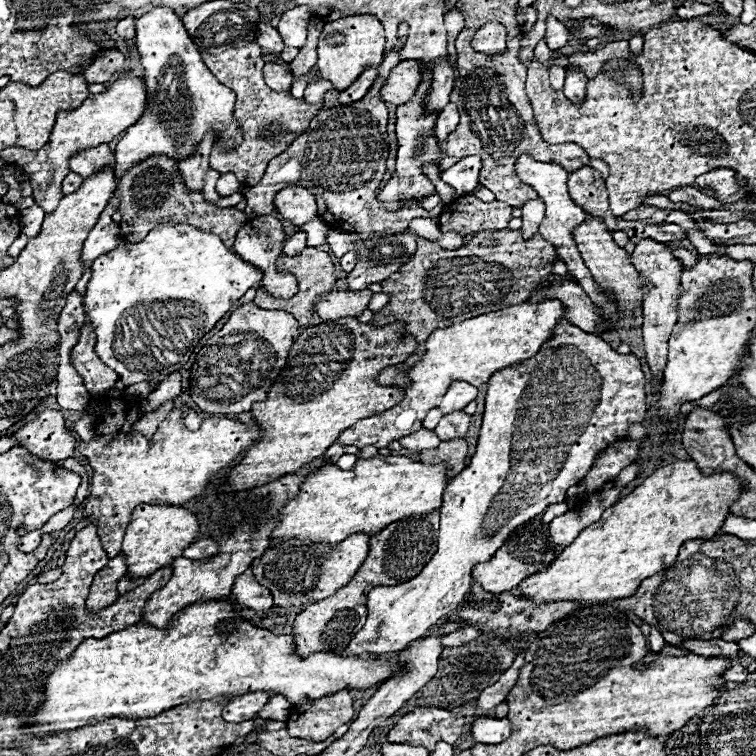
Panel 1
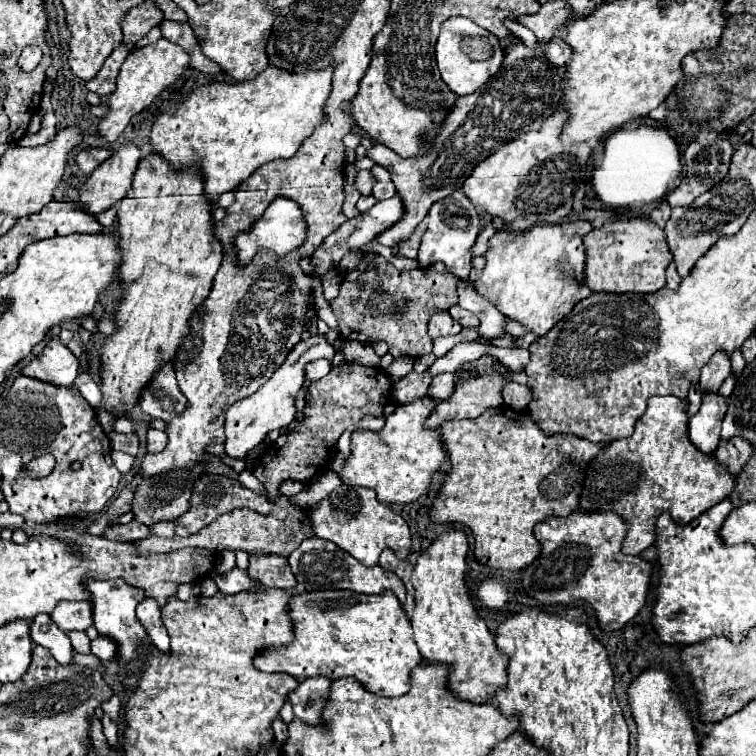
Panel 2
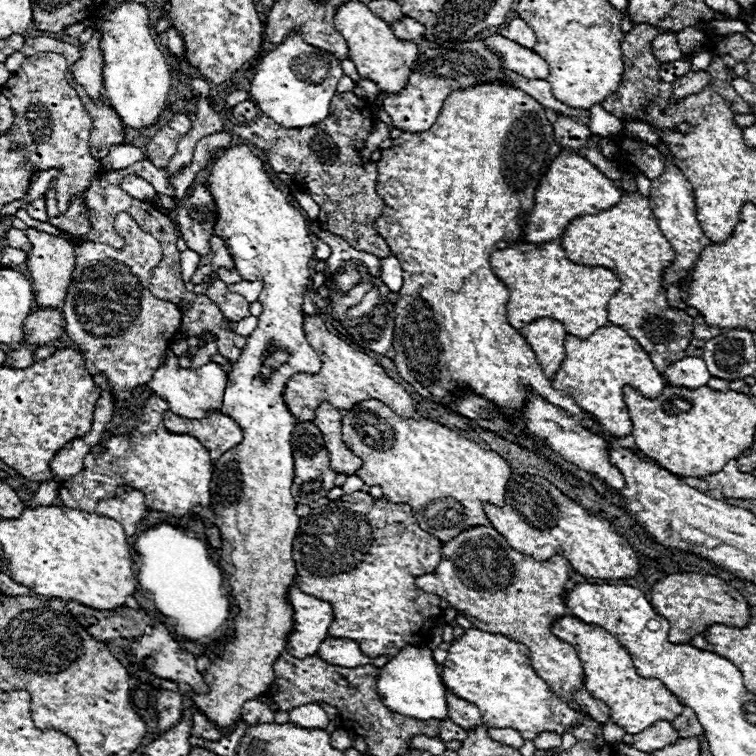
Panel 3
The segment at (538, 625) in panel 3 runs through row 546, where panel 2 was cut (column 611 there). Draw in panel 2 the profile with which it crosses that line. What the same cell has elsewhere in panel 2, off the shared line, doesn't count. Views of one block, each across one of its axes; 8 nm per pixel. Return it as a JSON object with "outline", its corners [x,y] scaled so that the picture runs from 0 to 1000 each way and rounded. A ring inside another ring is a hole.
{"outline":[[[862,524],[857,529],[857,540],[854,545],[844,553],[841,563],[839,563],[839,571],[836,577],[831,579],[823,579],[823,582],[812,582],[807,585],[802,593],[796,593],[796,598],[791,598],[791,603],[778,614],[775,619],[775,635],[772,635],[772,643],[770,643],[770,653],[767,653],[767,661],[765,661],[765,675],[767,677],[815,677],[817,683],[823,683],[831,693],[831,704],[828,704],[828,712],[823,717],[823,730],[825,733],[833,733],[833,735],[841,735],[847,733],[849,728],[860,725],[860,720],[865,720],[865,688],[876,680],[876,677],[884,677],[889,683],[889,688],[894,693],[910,693],[913,688],[923,685],[929,677],[934,677],[937,672],[942,672],[944,667],[950,667],[955,659],[963,656],[963,651],[971,648],[971,635],[966,635],[966,630],[960,630],[960,624],[955,624],[955,619],[950,619],[950,614],[944,614],[944,603],[934,603],[929,598],[923,598],[918,593],[918,587],[910,582],[910,548],[907,548],[907,540],[910,540],[910,532],[907,529],[897,529],[892,524]]]}

